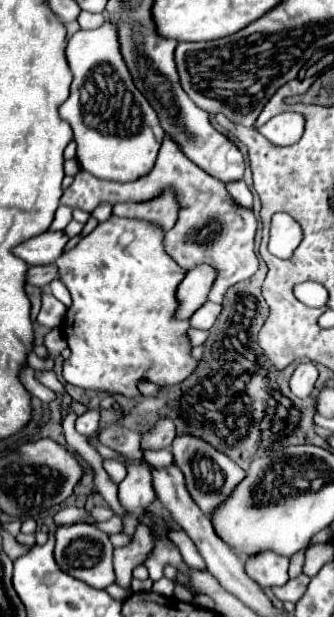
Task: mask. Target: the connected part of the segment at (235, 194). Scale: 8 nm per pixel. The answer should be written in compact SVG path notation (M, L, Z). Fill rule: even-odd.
M240 180L240 182L230 182L226 188L228 188L228 192L232 194L232 198L234 198L234 202L236 202L238 206L242 206L242 208L252 208L252 192L250 192L248 186L244 184L244 180Z

